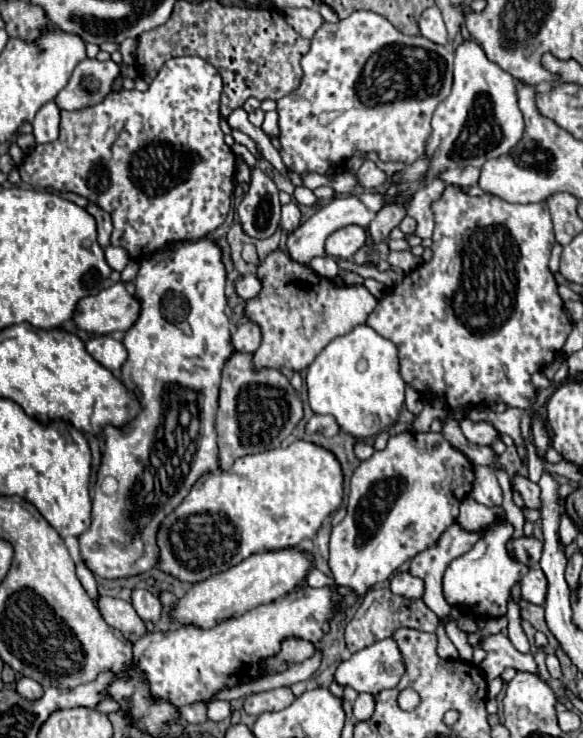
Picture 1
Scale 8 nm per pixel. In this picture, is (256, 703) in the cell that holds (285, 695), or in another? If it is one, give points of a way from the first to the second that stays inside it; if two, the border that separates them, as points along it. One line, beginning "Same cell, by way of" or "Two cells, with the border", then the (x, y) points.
Same cell, by way of (275, 702), (263, 697)

